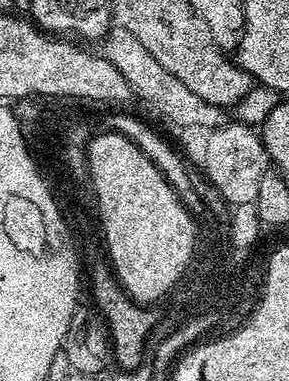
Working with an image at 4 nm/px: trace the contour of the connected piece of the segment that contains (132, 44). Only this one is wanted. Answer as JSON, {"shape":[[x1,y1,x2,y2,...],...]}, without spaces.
{"shape":[[113,24,105,34,103,45,105,45,103,57,111,64,115,64,119,72,123,72,123,80,130,91,136,97,138,94,151,109,158,110,169,121,186,126,189,130,206,129,205,131,212,132,231,120,230,111,226,107,207,104,207,100,195,96,191,88,183,88,182,82,176,76,171,76,171,72,167,72,167,68,163,68,163,64,159,64,159,60,155,60,155,56,151,56,151,52,147,52,143,44,139,44,139,39,131,36,131,32,127,32,127,28]]}

